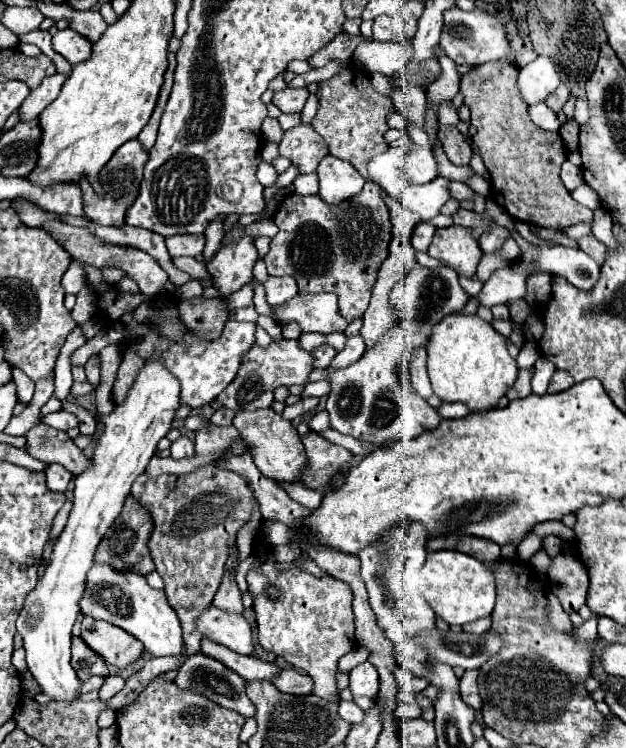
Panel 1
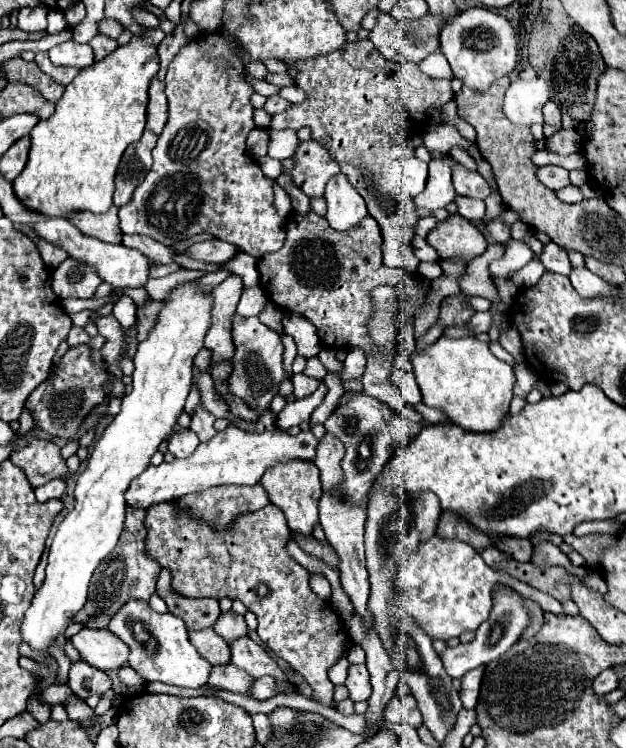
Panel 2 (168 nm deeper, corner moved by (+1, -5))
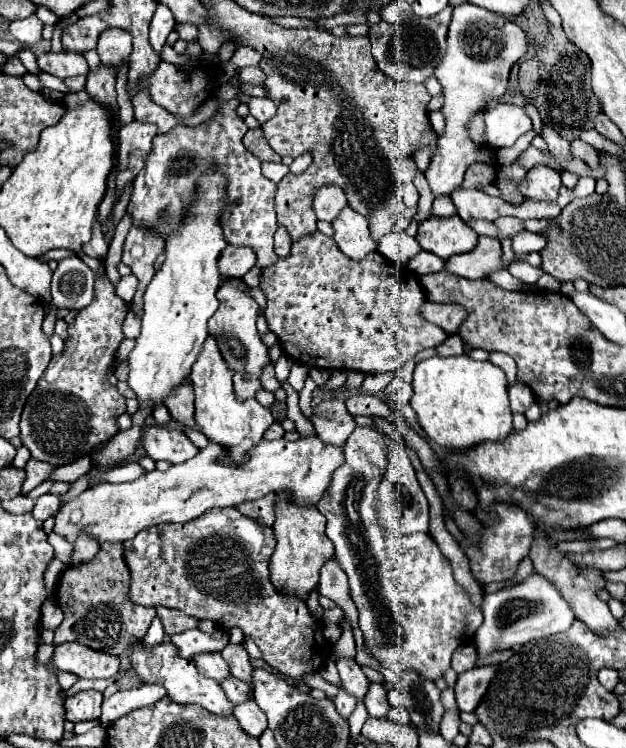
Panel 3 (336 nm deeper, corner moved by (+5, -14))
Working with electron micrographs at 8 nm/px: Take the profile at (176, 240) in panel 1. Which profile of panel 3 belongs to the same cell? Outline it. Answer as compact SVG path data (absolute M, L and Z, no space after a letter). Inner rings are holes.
M228 245L218 257L218 271L224 277L244 277L256 263L252 249Z

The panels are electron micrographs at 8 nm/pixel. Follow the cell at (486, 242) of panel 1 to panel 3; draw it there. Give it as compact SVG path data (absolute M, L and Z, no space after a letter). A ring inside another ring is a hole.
M504 217L504 219L496 219L494 221L494 225L496 225L496 229L498 229L498 239L502 241L502 239L506 239L506 237L512 237L512 235L516 235L518 231L522 231L524 227L522 227L522 221L520 219L516 219L516 217Z

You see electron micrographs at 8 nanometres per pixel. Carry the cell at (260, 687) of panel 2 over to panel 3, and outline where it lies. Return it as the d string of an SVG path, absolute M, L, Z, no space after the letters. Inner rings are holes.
M230 677L228 681L224 681L222 689L226 691L226 697L232 703L244 703L244 701L252 699L252 687L246 681L240 681L236 677Z

